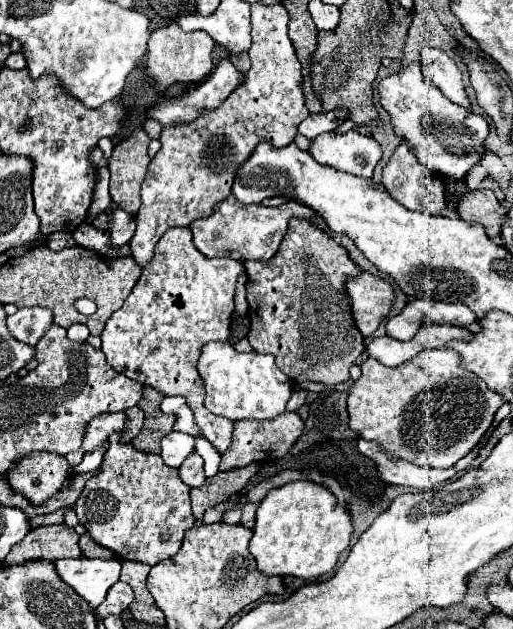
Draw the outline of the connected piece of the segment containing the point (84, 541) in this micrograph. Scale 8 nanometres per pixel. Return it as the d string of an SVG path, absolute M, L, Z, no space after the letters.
M87 532L79 538L79 548L81 548L83 556L87 556L87 558L101 558L101 560L113 560L115 558L115 554L111 554L111 550L105 550L97 542L93 542Z

